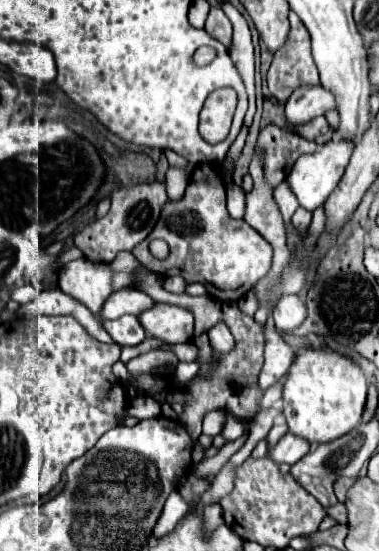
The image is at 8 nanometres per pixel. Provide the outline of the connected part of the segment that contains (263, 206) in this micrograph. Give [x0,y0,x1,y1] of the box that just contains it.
[245,160,291,282]

